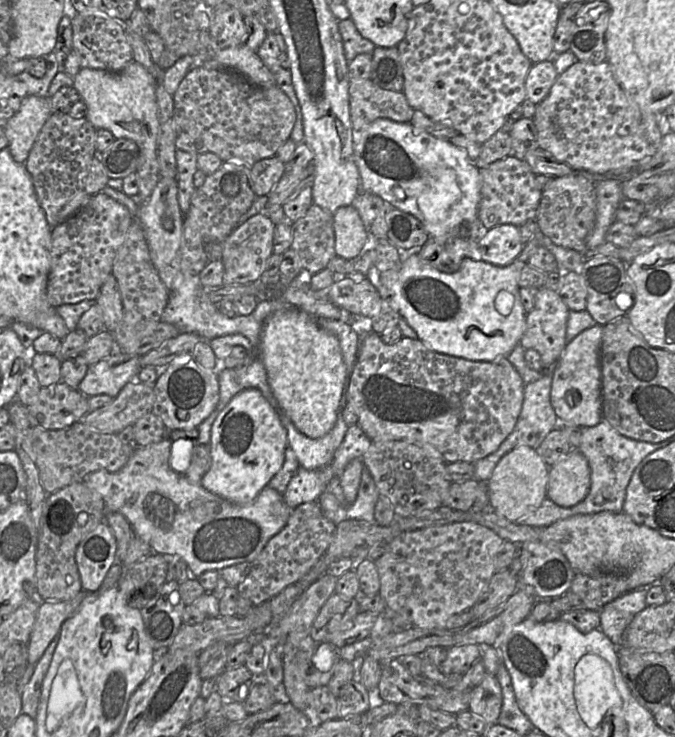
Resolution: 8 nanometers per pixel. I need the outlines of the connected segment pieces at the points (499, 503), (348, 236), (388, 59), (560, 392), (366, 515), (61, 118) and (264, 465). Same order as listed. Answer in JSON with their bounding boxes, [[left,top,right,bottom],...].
[[487,446,549,522],[333,205,369,260],[370,47,404,91],[551,326,603,427],[346,466,379,522],[25,114,97,227],[201,388,287,503]]

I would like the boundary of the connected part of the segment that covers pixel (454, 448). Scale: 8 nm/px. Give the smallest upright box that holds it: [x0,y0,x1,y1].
[347,331,525,463]

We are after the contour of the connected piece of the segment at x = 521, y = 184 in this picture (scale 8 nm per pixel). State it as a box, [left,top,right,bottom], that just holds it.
[478,155,542,229]

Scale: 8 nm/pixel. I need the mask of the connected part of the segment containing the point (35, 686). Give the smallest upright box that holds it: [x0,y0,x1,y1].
[21,634,59,719]

